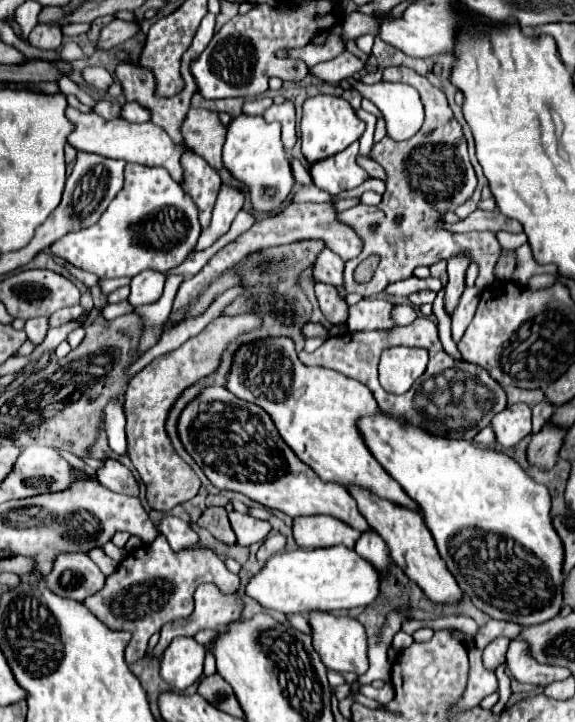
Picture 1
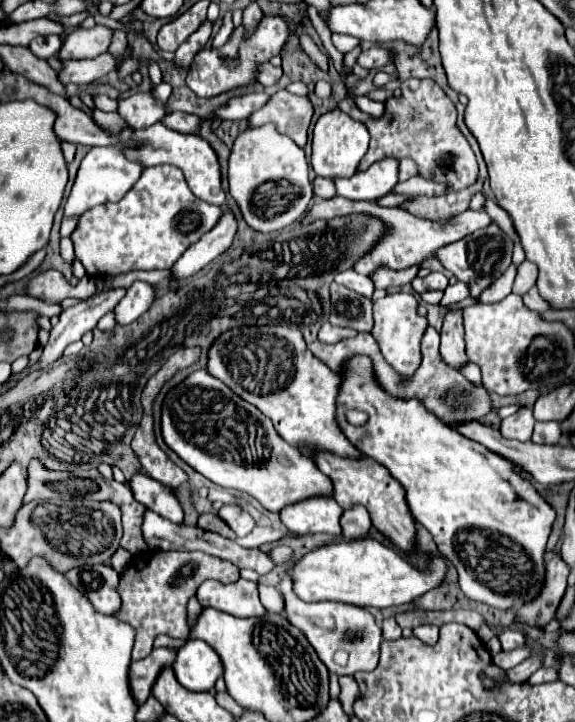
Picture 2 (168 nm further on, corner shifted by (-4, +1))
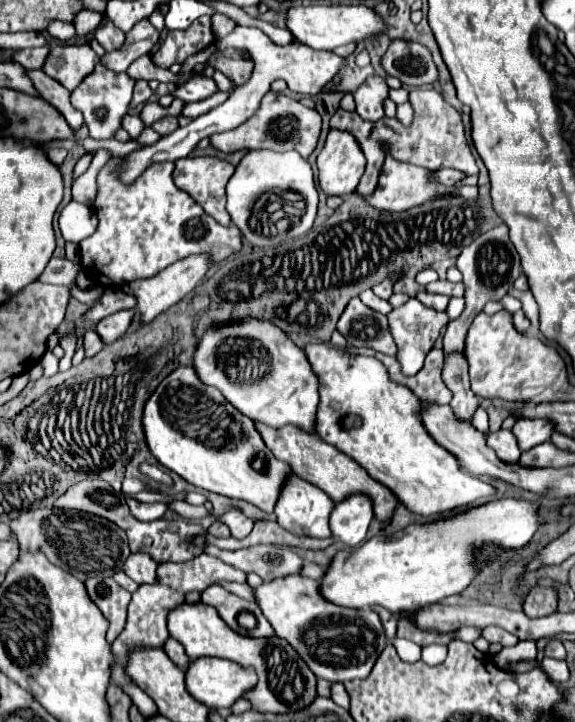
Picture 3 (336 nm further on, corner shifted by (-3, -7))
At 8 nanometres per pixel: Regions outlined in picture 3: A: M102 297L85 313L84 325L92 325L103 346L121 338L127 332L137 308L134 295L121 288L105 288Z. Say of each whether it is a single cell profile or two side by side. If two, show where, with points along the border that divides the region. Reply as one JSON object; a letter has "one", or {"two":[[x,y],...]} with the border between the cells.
{"A":{"two":[[135,309],[117,310],[104,316],[92,325]]}}

